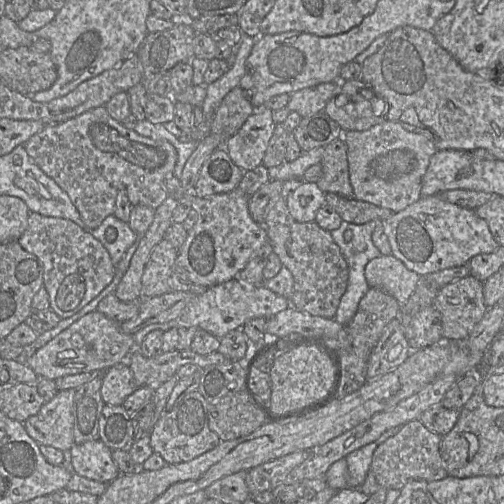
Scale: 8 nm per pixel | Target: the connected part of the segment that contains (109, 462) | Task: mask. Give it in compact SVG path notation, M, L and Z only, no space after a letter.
M100 439L74 443L70 453L73 473L103 483L110 483L120 476L112 450Z

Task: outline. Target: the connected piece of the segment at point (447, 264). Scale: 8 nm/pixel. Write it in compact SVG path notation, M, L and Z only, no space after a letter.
M440 195L422 196L382 222L392 254L420 276L464 265L473 256L492 253L500 246L487 222L474 210L450 203Z

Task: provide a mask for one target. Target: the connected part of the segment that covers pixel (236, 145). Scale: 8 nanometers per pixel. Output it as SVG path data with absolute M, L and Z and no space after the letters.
M266 106L256 107L242 127L225 141L226 151L243 171L263 163L275 125L273 110Z

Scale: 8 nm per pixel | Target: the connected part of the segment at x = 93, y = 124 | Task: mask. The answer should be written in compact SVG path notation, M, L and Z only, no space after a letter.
M104 106L86 111L59 124L46 125L46 127L42 131L33 135L23 145L32 161L68 194L72 203L80 213L82 220L90 229L95 229L99 227L106 217L114 214L117 193L118 190L123 187L125 187L129 201L133 206L145 205L156 210L168 196L164 181L166 177L169 177L173 174L178 157L176 148L170 142L166 140L154 140L148 137L144 137L136 133L133 129L125 128L122 123L116 121L109 115Z

